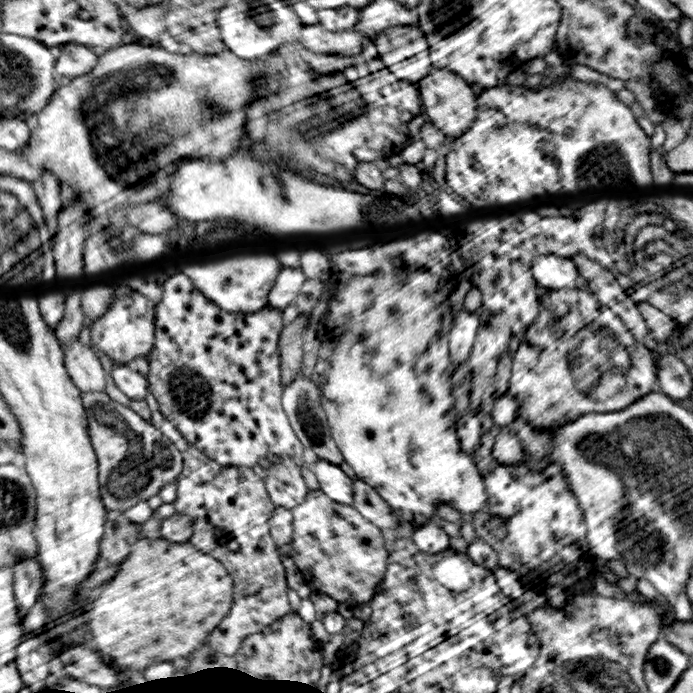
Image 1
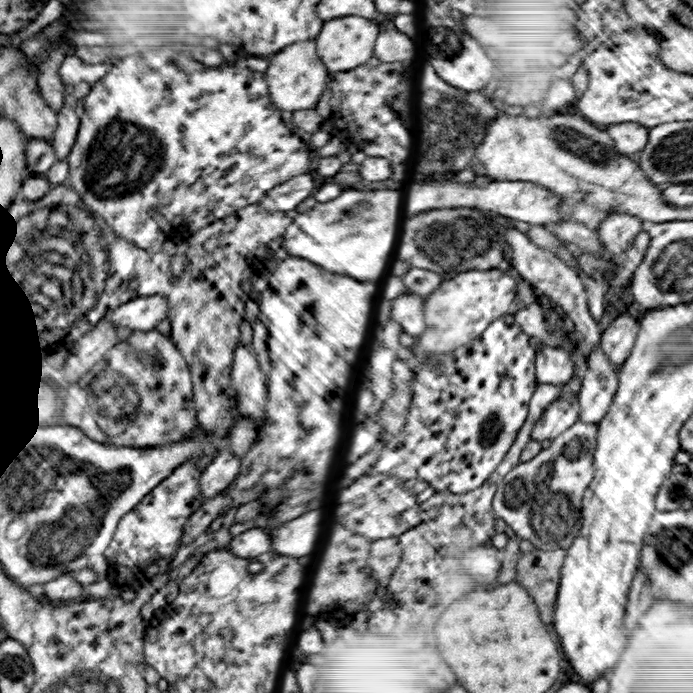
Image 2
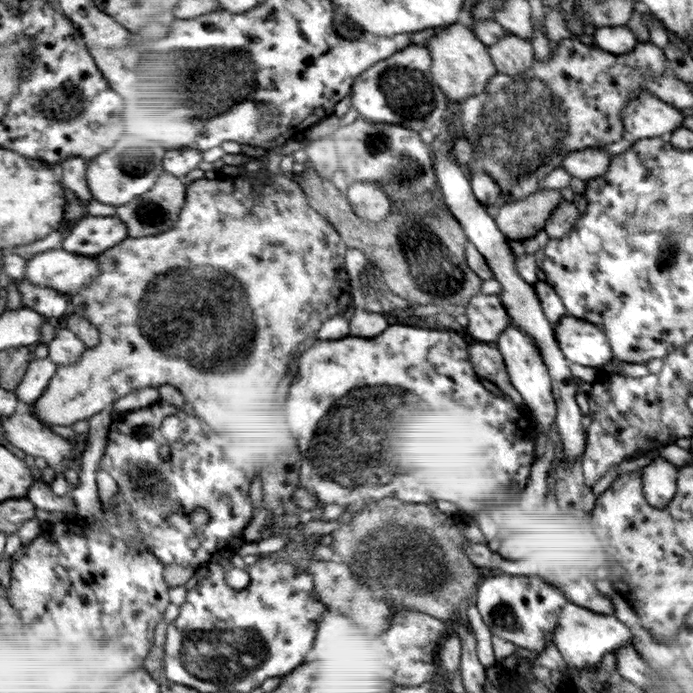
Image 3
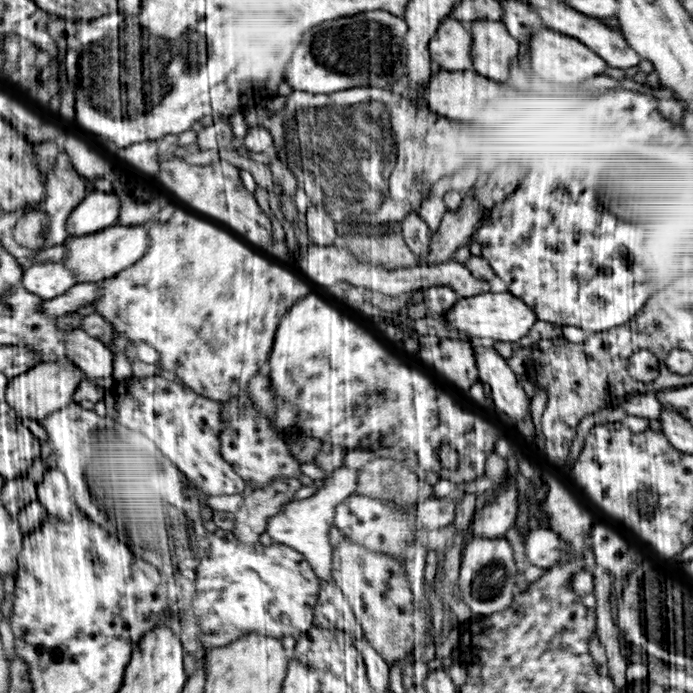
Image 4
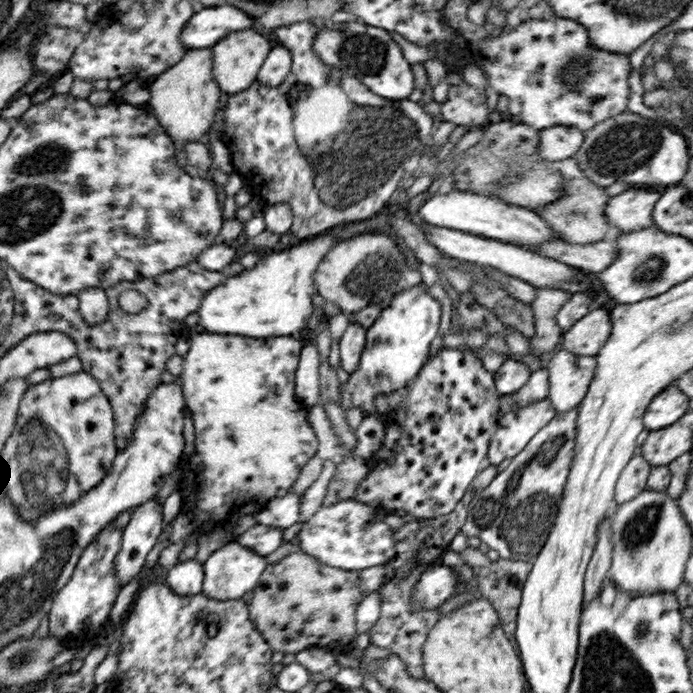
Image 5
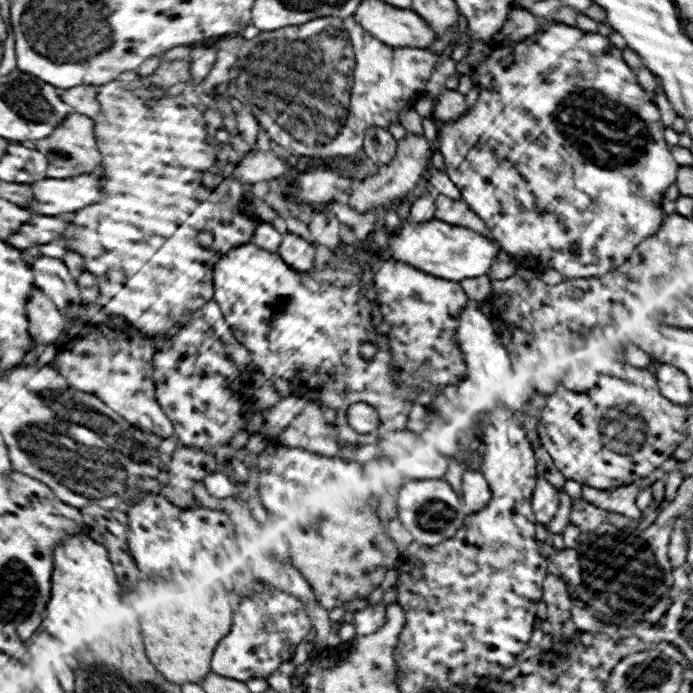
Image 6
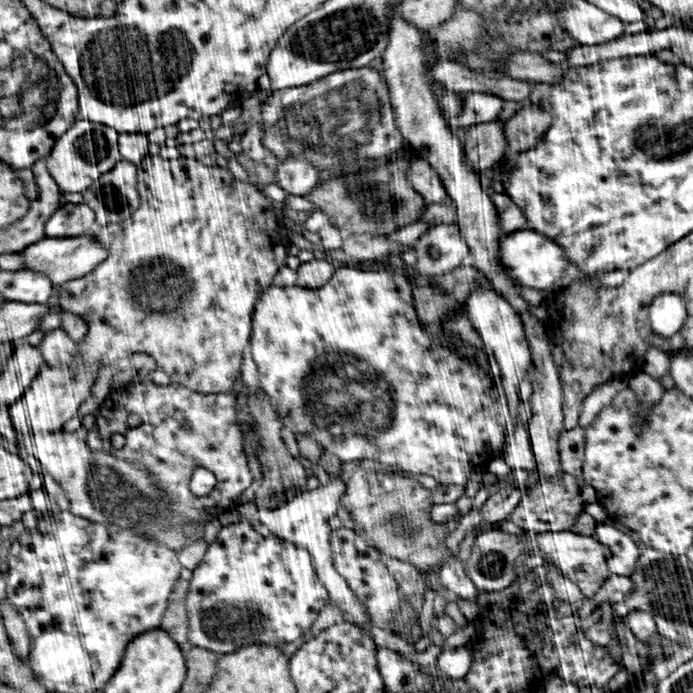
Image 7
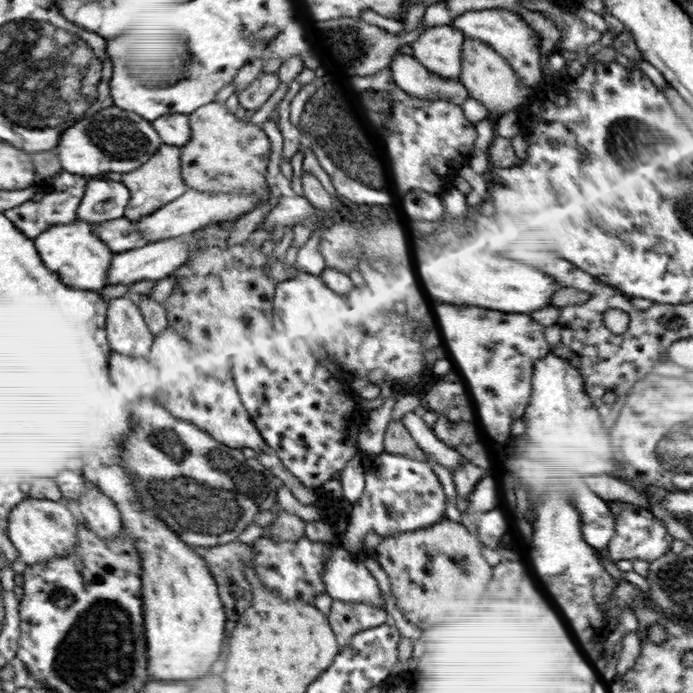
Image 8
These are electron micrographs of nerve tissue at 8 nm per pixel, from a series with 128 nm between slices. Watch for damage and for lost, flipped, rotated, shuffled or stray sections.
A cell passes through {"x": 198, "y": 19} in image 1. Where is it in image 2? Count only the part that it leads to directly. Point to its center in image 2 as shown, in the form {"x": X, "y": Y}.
{"x": 530, "y": 91}

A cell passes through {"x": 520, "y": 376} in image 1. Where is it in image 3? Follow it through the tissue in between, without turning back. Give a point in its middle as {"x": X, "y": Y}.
{"x": 668, "y": 560}

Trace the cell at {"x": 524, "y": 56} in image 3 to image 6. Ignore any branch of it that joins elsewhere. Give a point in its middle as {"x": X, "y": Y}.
{"x": 433, "y": 3}

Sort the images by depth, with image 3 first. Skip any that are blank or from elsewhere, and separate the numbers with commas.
3, 7, 4, 6, 8, 5, 2, 1

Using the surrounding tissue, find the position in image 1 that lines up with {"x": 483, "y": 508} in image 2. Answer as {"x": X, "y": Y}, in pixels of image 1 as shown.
{"x": 194, "y": 473}

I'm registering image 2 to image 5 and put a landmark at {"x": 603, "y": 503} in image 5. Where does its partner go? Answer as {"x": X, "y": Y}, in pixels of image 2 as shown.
{"x": 646, "y": 510}

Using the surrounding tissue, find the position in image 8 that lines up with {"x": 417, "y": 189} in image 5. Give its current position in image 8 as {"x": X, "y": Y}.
{"x": 294, "y": 171}

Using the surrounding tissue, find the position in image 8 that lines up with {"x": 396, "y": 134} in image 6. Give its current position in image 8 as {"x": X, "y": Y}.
{"x": 447, "y": 196}

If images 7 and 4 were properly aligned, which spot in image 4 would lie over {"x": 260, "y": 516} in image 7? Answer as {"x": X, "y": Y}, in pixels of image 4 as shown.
{"x": 255, "y": 521}

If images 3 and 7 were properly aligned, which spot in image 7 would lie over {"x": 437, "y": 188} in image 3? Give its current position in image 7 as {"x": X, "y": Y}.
{"x": 389, "y": 119}

